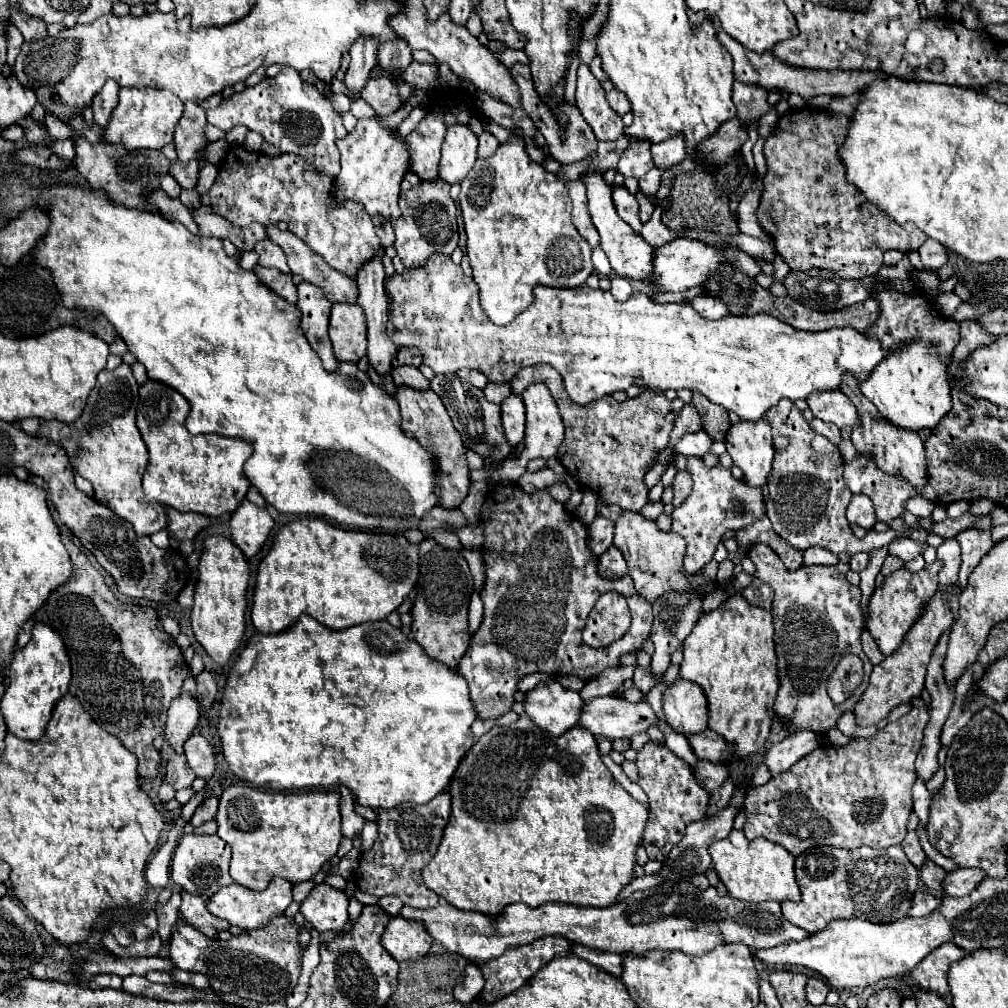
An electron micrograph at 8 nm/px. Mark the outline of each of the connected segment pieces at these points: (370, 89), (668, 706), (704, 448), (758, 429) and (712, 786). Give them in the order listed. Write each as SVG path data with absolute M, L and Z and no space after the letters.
M370 80L360 96L376 110L376 114L392 114L398 110L398 92L390 80Z
M678 678L662 694L666 722L680 734L706 730L706 696L694 682Z
M700 430L700 432L694 432L694 434L682 436L682 440L678 442L676 452L686 454L686 456L698 456L698 458L702 458L710 450L710 444L712 444L710 436L704 430Z
M762 418L760 424L734 424L726 434L726 448L734 466L744 472L748 486L764 486L772 470L772 436L770 426Z
M698 760L692 766L692 772L694 772L698 784L710 795L715 790L718 790L726 782L726 778L728 778L728 768L722 768L720 764L706 762L706 760Z

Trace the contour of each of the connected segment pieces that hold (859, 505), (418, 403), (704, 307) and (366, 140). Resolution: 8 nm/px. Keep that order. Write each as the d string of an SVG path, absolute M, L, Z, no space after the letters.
M852 496L846 516L852 524L862 526L864 530L872 530L874 524L878 522L876 514L874 514L874 504L870 504L868 496Z
M398 388L396 400L402 410L402 430L406 432L406 436L414 436L434 456L434 464L438 468L436 470L438 484L434 488L434 492L438 492L438 496L440 496L438 506L446 508L446 510L458 508L468 494L468 486L470 486L468 472L470 470L466 466L466 448L462 444L462 438L458 436L456 428L452 426L452 420L448 416L440 396L434 394L432 390L414 392L412 388Z
M698 296L692 300L692 308L710 320L718 320L722 316L726 316L726 304L722 304L722 300L714 300L714 296Z
M360 120L354 128L354 132L350 132L348 136L340 138L336 142L338 150L340 150L340 174L334 178L334 198L338 202L358 202L364 206L364 210L370 216L384 216L384 218L398 218L400 216L400 208L398 208L398 194L400 194L400 180L408 170L408 156L406 156L406 146L402 140L396 140L394 132L384 130L378 126L378 120Z

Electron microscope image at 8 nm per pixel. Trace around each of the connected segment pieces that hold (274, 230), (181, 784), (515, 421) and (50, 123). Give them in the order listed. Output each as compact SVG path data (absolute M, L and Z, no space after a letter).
M276 224L266 226L266 234L272 242L284 248L292 274L300 274L306 282L318 286L330 302L356 302L358 288L354 280L346 280L346 276L334 272L334 268L312 252L298 236L292 232L282 232Z
M172 754L170 760L166 762L164 782L176 790L182 790L182 788L192 786L194 778L196 776L194 776L192 768L188 768L188 764L186 764L186 756L184 754Z
M508 396L500 404L500 414L502 414L502 426L504 434L510 440L510 444L520 444L524 440L524 404L520 396Z
M46 114L45 125L47 125L46 128L49 135L55 139L66 139L73 136L72 128L51 114Z

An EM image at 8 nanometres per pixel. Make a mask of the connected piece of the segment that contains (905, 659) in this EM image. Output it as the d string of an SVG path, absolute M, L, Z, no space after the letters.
M936 594L934 600L930 600L930 606L926 606L926 612L922 614L922 618L918 618L918 622L904 636L902 646L894 654L884 658L878 666L874 666L868 690L862 694L860 702L854 706L854 716L856 716L858 726L878 724L880 720L884 720L888 716L888 712L892 708L920 696L920 692L924 688L926 666L930 662L932 648L936 646L940 634L948 626L952 626L952 616L950 616L950 612L946 612L946 604L942 604L942 600L938 600L938 594Z

